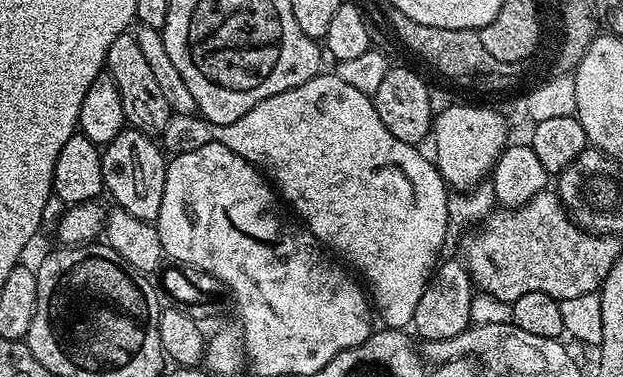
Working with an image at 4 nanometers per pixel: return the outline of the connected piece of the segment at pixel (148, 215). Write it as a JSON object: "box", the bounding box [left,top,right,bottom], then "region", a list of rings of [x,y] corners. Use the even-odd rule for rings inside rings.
{"box":[102,127,168,223],"region":[[[127,127],[102,149],[102,184],[108,197],[110,193],[113,204],[128,211],[128,215],[136,215],[136,219],[151,223],[157,222],[160,215],[168,164],[167,158],[162,158],[158,144],[155,138]]]}

